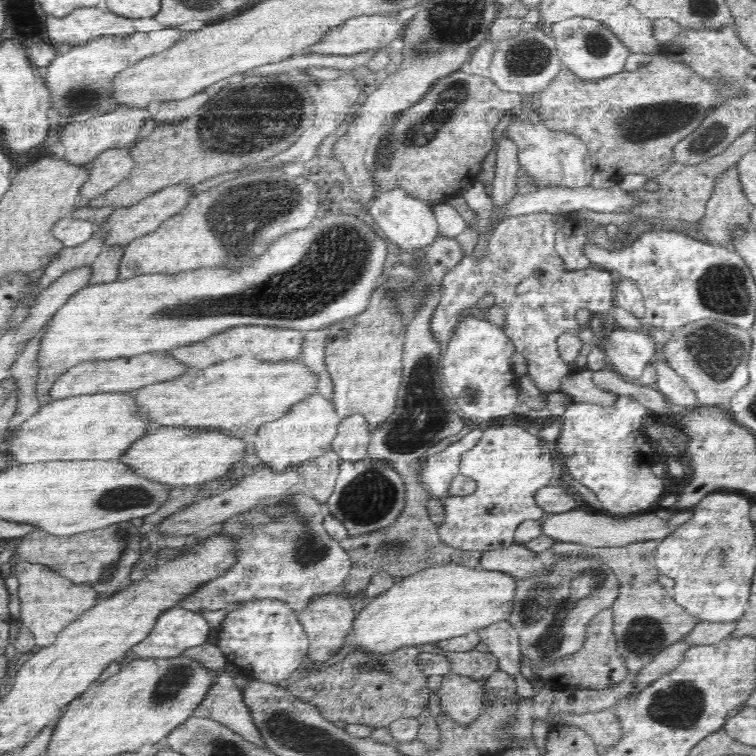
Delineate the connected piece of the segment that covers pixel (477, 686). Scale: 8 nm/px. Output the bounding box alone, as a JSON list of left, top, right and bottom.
[436,670,485,726]

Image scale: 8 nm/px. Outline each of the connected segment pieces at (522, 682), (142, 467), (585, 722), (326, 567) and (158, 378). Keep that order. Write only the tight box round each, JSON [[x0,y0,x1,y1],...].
[[476,621,536,698],[118,427,246,487],[563,709,622,750],[187,492,353,612],[49,352,187,400]]

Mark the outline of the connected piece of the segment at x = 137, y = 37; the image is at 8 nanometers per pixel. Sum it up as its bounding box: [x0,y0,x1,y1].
[43,27,191,116]

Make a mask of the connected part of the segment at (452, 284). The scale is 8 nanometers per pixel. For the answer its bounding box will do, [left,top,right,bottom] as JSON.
[429,213,652,394]

